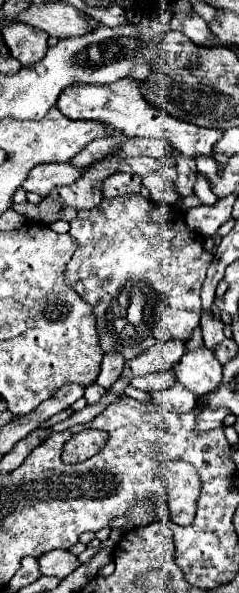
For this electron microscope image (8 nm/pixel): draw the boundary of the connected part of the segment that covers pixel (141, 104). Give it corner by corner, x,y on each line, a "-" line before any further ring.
120,79
116,83
108,85
70,85
64,89
58,97
56,107
68,117
68,119
94,119
112,125
114,129
122,131
124,135
130,137
154,137
154,139
168,139
176,151
182,155
196,159
200,155
214,157
214,145
222,137
222,129
208,129
208,127
198,127
190,125
186,121
178,121
160,109
148,105
134,79

